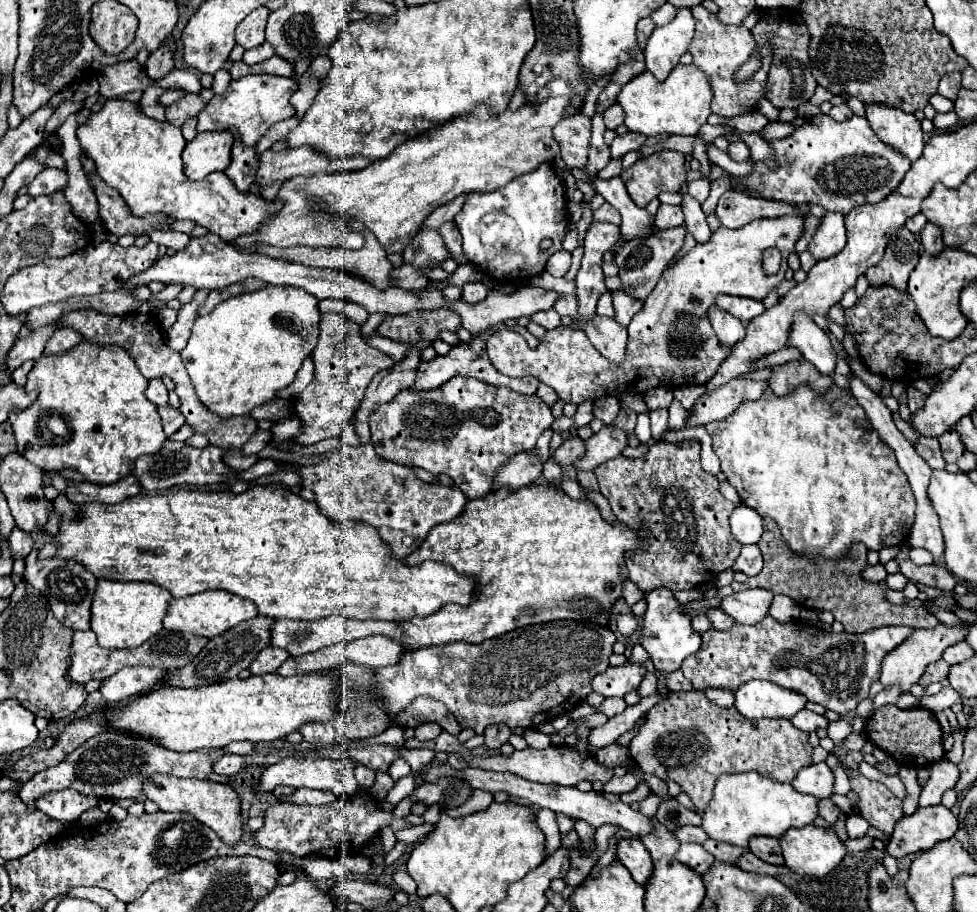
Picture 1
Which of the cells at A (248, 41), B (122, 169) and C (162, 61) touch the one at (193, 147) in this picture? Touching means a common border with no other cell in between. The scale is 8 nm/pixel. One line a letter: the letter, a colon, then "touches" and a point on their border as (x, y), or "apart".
A: apart
B: touches (184, 170)
C: apart

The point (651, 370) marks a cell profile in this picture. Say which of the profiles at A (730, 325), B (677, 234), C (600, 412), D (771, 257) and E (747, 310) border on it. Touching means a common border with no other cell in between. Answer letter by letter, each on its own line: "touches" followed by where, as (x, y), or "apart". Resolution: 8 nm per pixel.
A: touches (713, 329)
B: touches (655, 285)
C: touches (607, 395)
D: touches (779, 263)
E: touches (738, 296)

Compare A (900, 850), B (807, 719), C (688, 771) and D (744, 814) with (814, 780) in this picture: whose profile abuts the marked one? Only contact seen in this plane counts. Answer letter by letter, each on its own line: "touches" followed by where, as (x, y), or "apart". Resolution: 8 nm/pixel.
A: apart
B: apart
C: touches (798, 771)
D: touches (802, 793)

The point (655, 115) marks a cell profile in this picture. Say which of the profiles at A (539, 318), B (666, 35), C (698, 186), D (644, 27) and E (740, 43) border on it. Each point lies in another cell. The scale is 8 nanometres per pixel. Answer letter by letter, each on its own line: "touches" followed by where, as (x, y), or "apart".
A: apart
B: touches (666, 76)
C: apart
D: apart
E: touches (708, 85)

